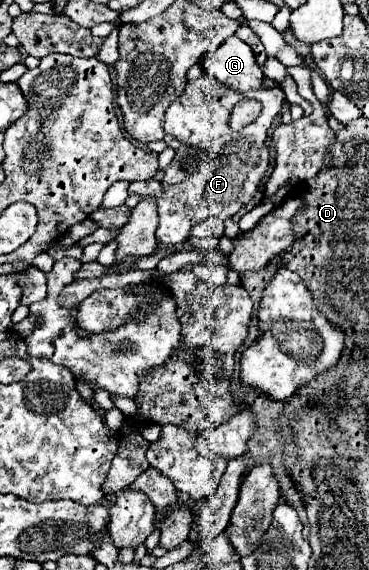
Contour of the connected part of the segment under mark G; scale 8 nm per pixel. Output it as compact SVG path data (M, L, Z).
M235 34L227 38L227 42L219 46L219 50L213 50L211 54L203 56L203 68L219 84L243 94L249 90L265 88L265 74L257 64L253 50Z

